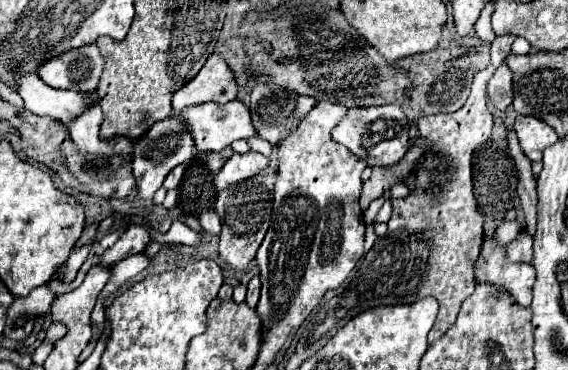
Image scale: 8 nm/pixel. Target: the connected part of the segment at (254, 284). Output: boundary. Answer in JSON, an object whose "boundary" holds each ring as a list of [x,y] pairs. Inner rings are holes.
{"boundary":[[[253,276],[251,282],[247,284],[247,298],[245,298],[245,304],[247,304],[249,308],[255,308],[255,306],[257,306],[257,300],[259,300],[259,288],[261,288],[259,276]]]}

